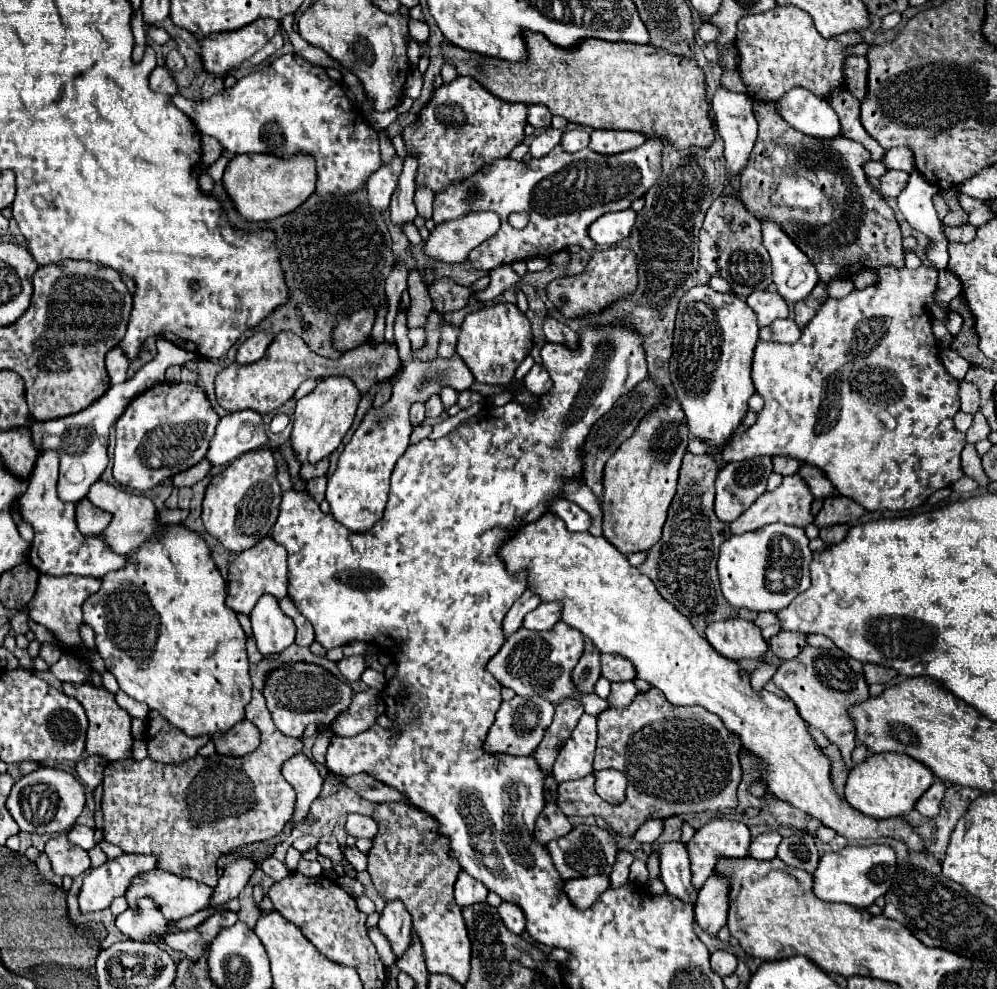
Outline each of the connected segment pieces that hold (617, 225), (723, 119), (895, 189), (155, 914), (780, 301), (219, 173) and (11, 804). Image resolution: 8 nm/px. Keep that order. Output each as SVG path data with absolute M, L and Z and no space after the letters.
M632 208L620 212L608 212L588 228L588 234L600 246L618 246L622 240L630 236L634 224L636 224L636 212Z
M720 84L714 98L712 98L712 110L714 110L714 116L716 116L718 132L720 132L722 140L724 140L724 148L726 148L724 156L726 156L728 178L734 178L746 166L748 156L750 156L752 146L754 146L754 140L756 140L756 132L758 132L758 124L756 124L756 118L752 114L752 100L750 100L748 94L730 92Z
M888 170L882 178L880 178L880 186L878 186L878 194L882 198L896 198L902 188L908 182L909 174L900 170Z
M140 900L140 912L126 910L116 918L116 926L120 932L124 932L130 940L138 942L152 942L152 936L156 932L164 932L168 926L168 920L162 918L158 908L150 900Z
M768 290L754 292L754 294L748 296L746 302L756 312L760 328L770 326L778 318L788 318L790 316L788 304L786 304L786 300L778 292L768 292Z
M222 156L213 165L208 167L207 174L212 178L214 182L218 182L222 179L224 170L229 162L229 159Z
M38 768L20 778L6 800L6 808L22 832L60 834L74 826L84 808L84 786L72 774L56 768Z

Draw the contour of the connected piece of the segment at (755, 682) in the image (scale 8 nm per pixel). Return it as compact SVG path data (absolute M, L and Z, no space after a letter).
M762 662L762 664L758 664L758 668L750 674L750 684L752 684L756 690L764 690L766 682L770 682L770 680L772 680L774 672L776 672L776 668L774 668L774 666L770 666L770 664Z

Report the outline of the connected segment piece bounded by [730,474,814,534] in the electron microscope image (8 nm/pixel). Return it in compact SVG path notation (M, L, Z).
M786 476L783 478L782 484L774 491L766 491L764 496L760 496L738 520L734 520L730 524L732 534L744 534L750 530L758 530L762 526L774 524L774 522L782 522L782 524L790 524L790 526L808 526L810 524L810 504L814 497L810 491L806 481L800 476Z

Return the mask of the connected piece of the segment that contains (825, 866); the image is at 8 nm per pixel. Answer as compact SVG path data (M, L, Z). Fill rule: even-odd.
M886 844L872 846L846 846L838 852L824 854L820 858L814 876L814 894L824 902L846 902L858 908L868 908L878 896L884 896L898 870L896 852Z

